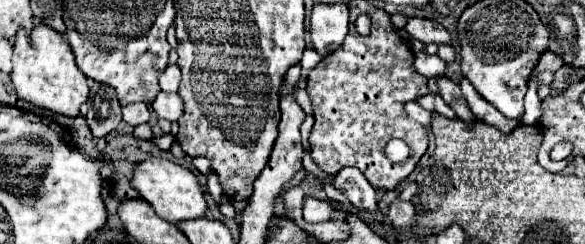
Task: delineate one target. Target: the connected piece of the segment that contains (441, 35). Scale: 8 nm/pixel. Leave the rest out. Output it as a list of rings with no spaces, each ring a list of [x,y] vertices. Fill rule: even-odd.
[[[409,18],[405,30],[423,44],[451,44],[451,34],[435,20]]]

